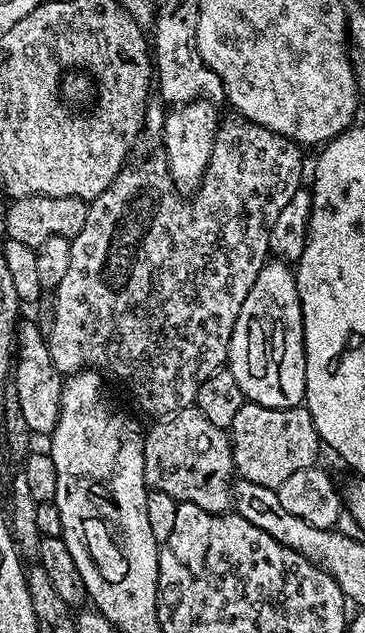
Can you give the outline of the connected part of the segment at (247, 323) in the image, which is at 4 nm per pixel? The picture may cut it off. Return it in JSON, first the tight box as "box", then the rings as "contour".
{"box":[226,260,306,408],"contour":[[[279,260],[265,261],[264,267],[258,272],[258,280],[254,280],[254,288],[250,288],[250,292],[246,296],[246,300],[242,300],[242,308],[236,317],[234,324],[234,332],[232,339],[228,345],[228,360],[226,368],[234,376],[234,380],[238,380],[238,388],[242,388],[245,399],[250,402],[257,402],[266,408],[290,408],[291,406],[299,406],[304,401],[304,385],[306,384],[306,360],[304,359],[304,321],[302,320],[302,312],[300,311],[300,301],[298,300],[298,288],[296,287],[296,276],[293,267],[287,262]]]}

